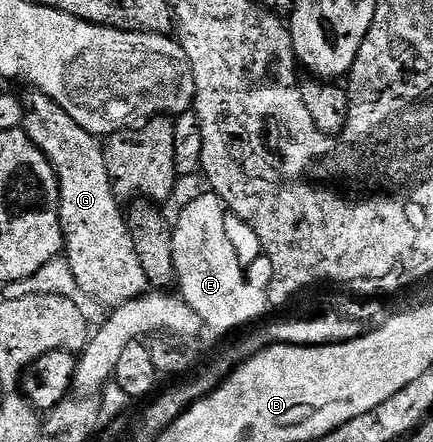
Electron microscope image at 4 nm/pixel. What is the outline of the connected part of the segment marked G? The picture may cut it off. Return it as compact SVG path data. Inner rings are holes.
M33 92L30 95L30 98L26 97L23 102L23 129L29 135L29 139L45 153L57 173L57 183L61 189L61 231L65 237L64 253L67 255L71 272L74 273L74 279L82 295L95 299L105 308L123 307L146 293L150 289L150 282L144 275L138 253L135 252L135 244L132 243L129 223L123 213L122 203L113 194L113 182L107 172L102 143L94 135L79 128L79 124L75 124L75 120L71 120L71 116L67 116L67 112L63 112L63 108L59 108L59 104L55 104L46 94Z

